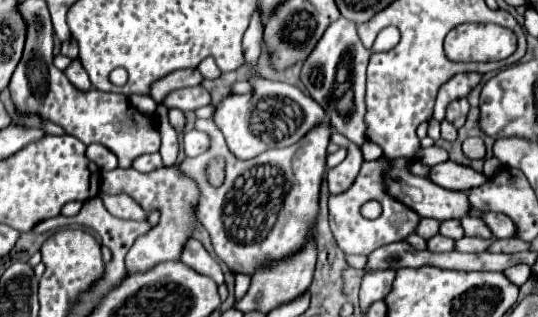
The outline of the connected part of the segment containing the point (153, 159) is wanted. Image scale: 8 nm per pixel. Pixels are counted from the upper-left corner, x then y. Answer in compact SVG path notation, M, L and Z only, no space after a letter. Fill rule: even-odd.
M155 153L155 155L145 155L145 157L137 157L135 159L135 165L133 169L137 171L143 171L143 173L149 173L153 169L161 169L163 167L163 161L161 161L161 155Z

